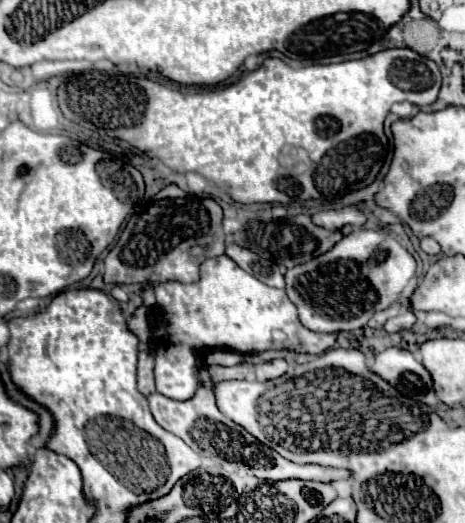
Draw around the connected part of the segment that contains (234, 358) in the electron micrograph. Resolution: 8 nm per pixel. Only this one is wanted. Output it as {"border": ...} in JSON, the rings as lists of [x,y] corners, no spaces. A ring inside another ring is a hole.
{"border":[[[212,351],[206,355],[206,365],[224,365],[224,367],[230,367],[230,365],[238,365],[242,363],[244,357],[240,353],[234,353],[234,351]]]}

